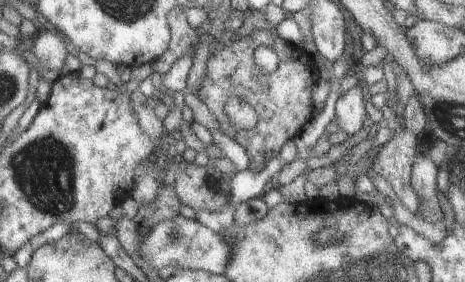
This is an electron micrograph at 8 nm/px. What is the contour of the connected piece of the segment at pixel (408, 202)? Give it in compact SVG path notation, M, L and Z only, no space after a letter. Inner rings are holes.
M384 93L384 95L384 107L390 108L390 114L400 125L395 130L390 129L392 131L392 136L375 152L373 159L371 160L371 165L369 166L370 173L378 174L378 176L382 176L384 180L387 180L390 183L394 194L400 199L402 205L415 215L419 198L412 190L410 179L411 166L413 165L414 157L417 155L420 147L417 143L418 140L416 135L412 131L405 129L405 126L402 125L403 114L396 111L396 102L398 102L396 93Z

